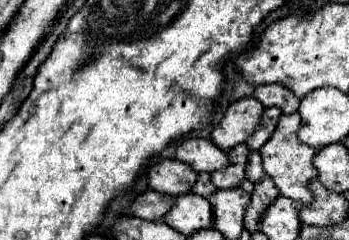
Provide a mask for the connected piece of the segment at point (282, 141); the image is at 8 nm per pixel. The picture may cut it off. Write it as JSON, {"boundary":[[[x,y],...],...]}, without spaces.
{"boundary":[[[298,113],[280,115],[276,131],[264,143],[264,147],[260,147],[260,157],[262,157],[262,167],[264,167],[266,175],[272,177],[272,181],[276,183],[280,193],[284,197],[300,201],[304,205],[304,203],[308,203],[308,199],[312,199],[312,195],[308,195],[308,181],[312,177],[316,177],[316,169],[312,165],[316,151],[298,141],[298,127],[300,127],[300,115]]]}

